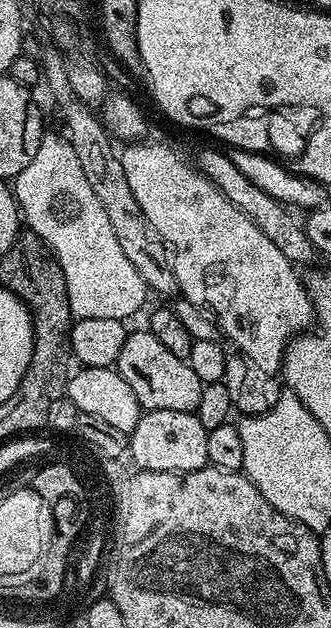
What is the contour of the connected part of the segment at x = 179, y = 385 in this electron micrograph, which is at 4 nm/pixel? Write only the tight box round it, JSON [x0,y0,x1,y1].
[115,330,202,413]

